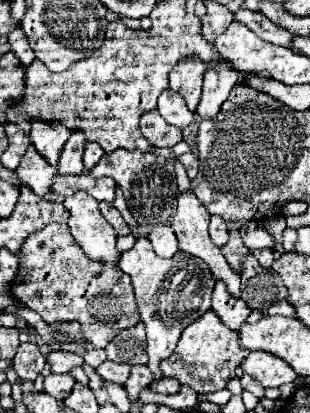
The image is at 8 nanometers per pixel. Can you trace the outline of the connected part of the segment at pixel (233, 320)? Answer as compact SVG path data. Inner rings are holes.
M217 282L215 284L215 290L213 290L213 312L221 318L221 322L231 328L231 330L239 330L239 326L247 320L249 316L249 306L239 300L239 298L233 298L227 288L223 286L223 282Z

